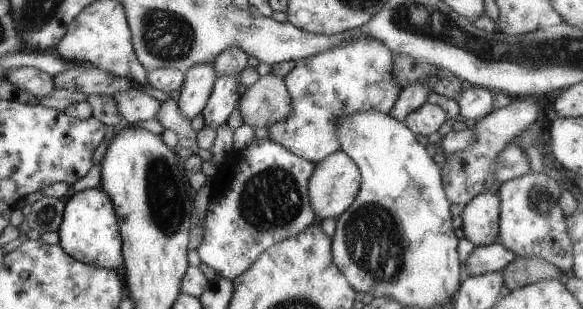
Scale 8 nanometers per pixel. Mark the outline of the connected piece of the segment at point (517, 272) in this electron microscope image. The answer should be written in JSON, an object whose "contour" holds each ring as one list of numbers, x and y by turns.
{"contour":[[532,256,526,258,517,257,500,273,504,275,504,285,508,289,514,290,535,281,559,279,562,277,563,271,546,260]]}

